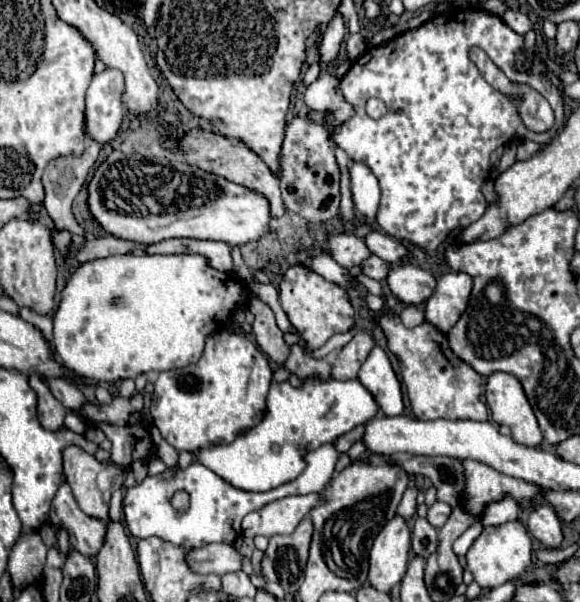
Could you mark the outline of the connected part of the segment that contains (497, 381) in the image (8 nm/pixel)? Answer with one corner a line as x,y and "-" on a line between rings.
506,373
490,375
486,385
486,403
492,419
498,425
510,427
516,443
526,447
538,447
542,443
538,421
516,377

